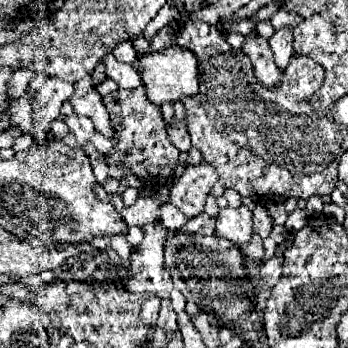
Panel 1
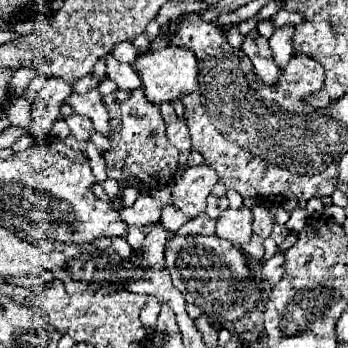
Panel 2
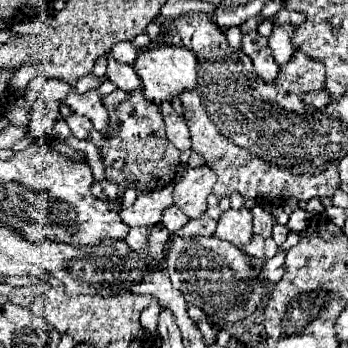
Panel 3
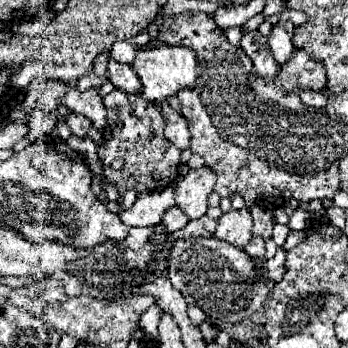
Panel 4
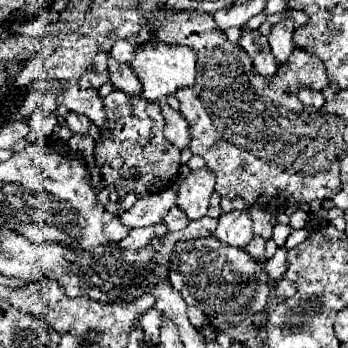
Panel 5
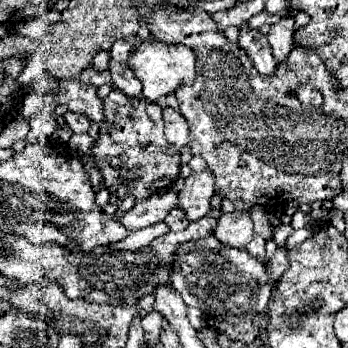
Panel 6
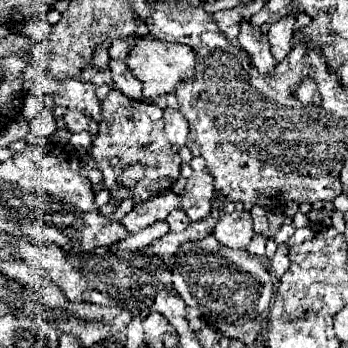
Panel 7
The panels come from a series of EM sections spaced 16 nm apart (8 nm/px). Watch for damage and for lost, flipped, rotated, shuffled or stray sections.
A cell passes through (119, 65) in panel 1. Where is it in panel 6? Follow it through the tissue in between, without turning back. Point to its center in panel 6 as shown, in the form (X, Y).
(123, 79)

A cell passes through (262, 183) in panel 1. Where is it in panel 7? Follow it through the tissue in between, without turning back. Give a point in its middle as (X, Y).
(264, 147)

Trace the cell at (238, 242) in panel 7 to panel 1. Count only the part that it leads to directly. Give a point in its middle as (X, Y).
(235, 224)

